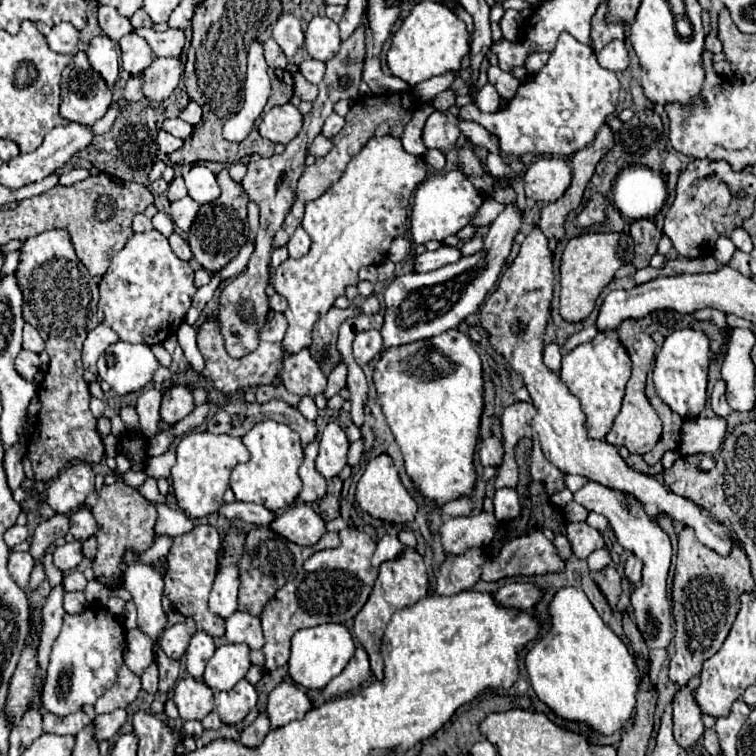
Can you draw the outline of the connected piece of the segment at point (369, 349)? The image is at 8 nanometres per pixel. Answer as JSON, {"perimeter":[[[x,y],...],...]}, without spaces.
{"perimeter":[[[379,330],[359,332],[353,340],[353,356],[359,366],[365,366],[367,362],[371,362],[381,350],[383,350],[383,340]]]}

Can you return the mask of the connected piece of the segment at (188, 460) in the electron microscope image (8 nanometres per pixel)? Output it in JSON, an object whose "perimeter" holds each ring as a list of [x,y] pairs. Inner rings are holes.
{"perimeter":[[[191,430],[177,444],[177,462],[171,468],[171,480],[175,498],[181,510],[191,518],[205,518],[223,504],[223,494],[229,488],[229,476],[235,464],[249,460],[249,452],[243,446],[241,438],[229,434],[211,434]]]}

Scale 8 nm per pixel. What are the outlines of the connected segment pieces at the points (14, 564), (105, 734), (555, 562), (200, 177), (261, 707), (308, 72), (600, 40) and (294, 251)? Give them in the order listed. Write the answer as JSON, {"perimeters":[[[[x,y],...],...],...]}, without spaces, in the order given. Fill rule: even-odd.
{"perimeters":[[[[11,552],[9,554],[9,574],[13,576],[17,586],[21,586],[21,588],[27,586],[33,566],[35,566],[35,560],[29,552]]],[[[117,708],[109,714],[99,714],[95,718],[95,736],[97,736],[97,740],[113,738],[119,732],[119,728],[125,724],[125,720],[127,720],[127,712],[123,708]]],[[[533,532],[503,544],[499,556],[483,564],[483,580],[497,582],[507,576],[537,576],[561,572],[563,560],[555,554],[551,540],[543,532]]],[[[193,164],[191,170],[183,178],[187,184],[189,196],[199,204],[211,204],[221,194],[215,174],[209,168],[205,168],[203,164]]],[[[287,666],[277,668],[277,670],[273,670],[273,672],[263,672],[263,678],[261,678],[261,680],[259,680],[259,684],[257,684],[259,702],[257,702],[257,706],[247,714],[247,718],[243,720],[243,726],[249,726],[249,724],[251,724],[251,722],[261,714],[261,712],[265,712],[269,692],[271,692],[275,686],[279,686],[285,678],[287,678]]],[[[307,58],[301,62],[299,66],[301,74],[311,82],[311,84],[319,84],[323,74],[325,74],[325,64],[321,64],[319,60],[313,60],[313,58]]],[[[601,2],[597,8],[597,14],[591,21],[591,47],[595,52],[599,52],[605,44],[611,40],[625,40],[625,22],[607,22],[607,2]]],[[[299,226],[295,230],[295,234],[291,236],[291,240],[287,242],[287,248],[289,248],[289,256],[291,258],[301,258],[309,252],[309,246],[311,246],[311,238],[309,234]]]]}

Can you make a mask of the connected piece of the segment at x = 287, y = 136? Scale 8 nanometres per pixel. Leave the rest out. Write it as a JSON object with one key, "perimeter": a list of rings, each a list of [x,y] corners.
{"perimeter":[[[293,104],[275,106],[261,116],[259,134],[261,138],[267,138],[271,142],[289,144],[289,140],[293,140],[293,136],[297,136],[297,132],[301,130],[301,120],[303,116]]]}

